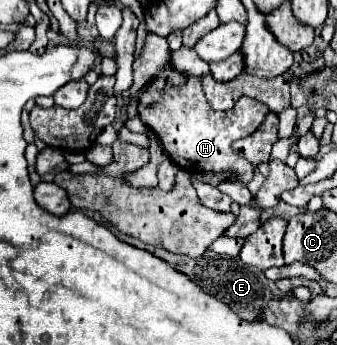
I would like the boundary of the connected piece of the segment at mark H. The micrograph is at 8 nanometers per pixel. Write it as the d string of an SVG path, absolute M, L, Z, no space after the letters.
M171 65L163 67L139 99L139 117L159 135L167 155L183 171L229 171L243 183L249 183L253 169L241 169L241 155L233 151L233 141L251 135L269 113L267 105L241 97L239 105L225 111L213 111L203 97L201 79L175 71Z

